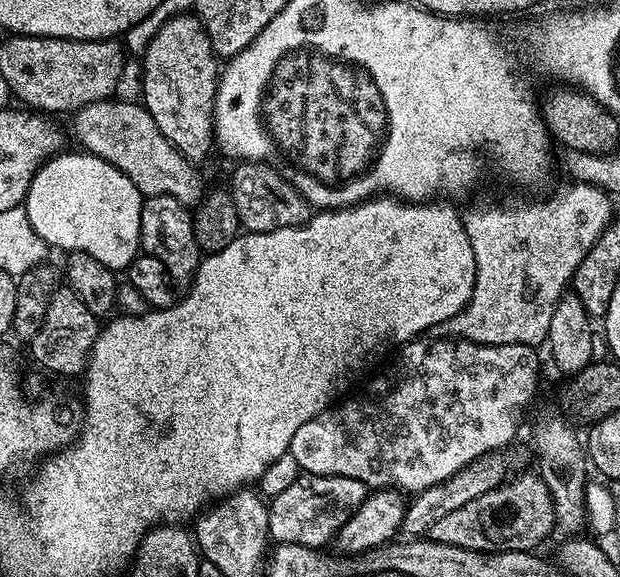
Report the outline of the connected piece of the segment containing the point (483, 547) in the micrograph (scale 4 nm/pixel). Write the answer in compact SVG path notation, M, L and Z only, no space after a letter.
M536 471L525 472L522 476L506 479L497 487L487 490L486 493L467 502L451 514L444 515L439 522L435 522L428 530L428 539L443 542L447 546L459 546L476 552L528 552L536 549L536 544L541 544L557 524L557 515L553 509L553 499Z

